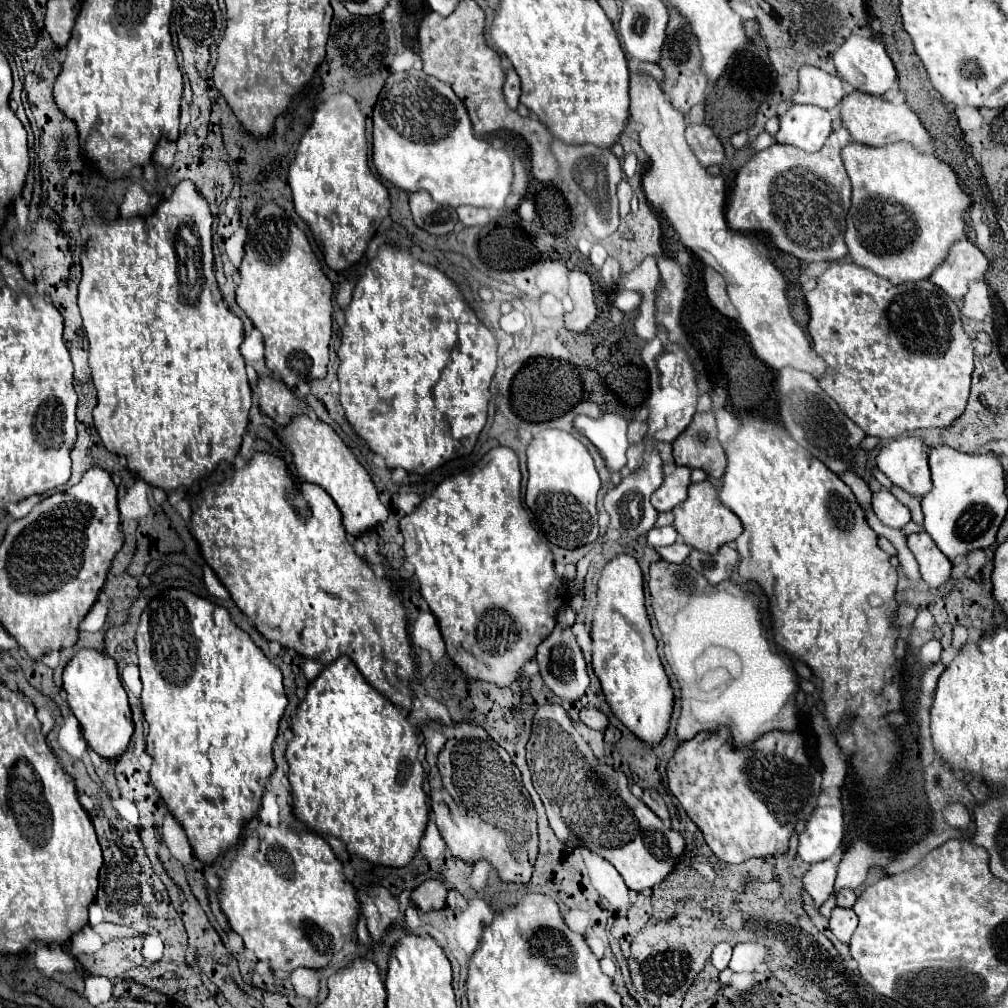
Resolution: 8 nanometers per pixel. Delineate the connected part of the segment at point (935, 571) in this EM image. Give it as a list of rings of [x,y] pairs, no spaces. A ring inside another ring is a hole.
[[[917,532],[907,536],[907,546],[913,552],[915,560],[919,562],[919,570],[923,580],[929,584],[933,590],[941,590],[949,584],[951,580],[951,568],[953,564],[941,550],[937,550],[935,542],[929,538],[927,532]]]

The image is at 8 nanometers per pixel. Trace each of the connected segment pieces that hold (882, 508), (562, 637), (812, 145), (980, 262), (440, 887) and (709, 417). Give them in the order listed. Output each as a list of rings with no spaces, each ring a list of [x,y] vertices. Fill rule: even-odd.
[[[889,490],[873,494],[873,512],[889,528],[903,528],[911,520],[911,512]]]
[[[557,626],[553,630],[553,634],[539,644],[537,648],[537,656],[535,660],[541,666],[541,676],[545,680],[545,684],[561,698],[567,702],[575,702],[581,696],[585,696],[585,690],[589,686],[589,674],[587,674],[587,664],[583,658],[581,648],[577,646],[575,636],[571,634],[571,628],[561,628]]]
[[[793,104],[781,114],[781,128],[777,132],[779,144],[791,144],[805,152],[821,150],[831,128],[831,114],[819,106]]]
[[[963,238],[961,242],[953,244],[943,266],[931,274],[931,282],[953,300],[961,300],[969,290],[969,282],[985,280],[985,272],[987,258],[975,244]]]
[[[427,880],[423,882],[419,888],[415,888],[411,900],[415,902],[417,908],[421,908],[423,912],[429,910],[441,910],[447,904],[447,894],[449,894],[449,886],[443,880]]]
[[[713,410],[695,414],[687,430],[673,442],[673,458],[677,466],[701,468],[711,478],[721,478],[725,472],[725,450],[717,440]]]

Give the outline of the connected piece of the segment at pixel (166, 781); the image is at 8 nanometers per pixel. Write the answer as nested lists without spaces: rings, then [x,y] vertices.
[[[165,588],[159,596],[155,596],[153,600],[149,600],[147,608],[141,614],[141,622],[137,626],[137,636],[135,636],[135,644],[139,650],[139,670],[141,670],[141,682],[143,682],[143,692],[141,692],[141,702],[145,706],[145,720],[149,724],[149,734],[147,734],[147,752],[153,756],[153,766],[151,766],[151,782],[155,784],[155,788],[161,792],[163,802],[167,804],[167,808],[173,812],[173,816],[177,818],[177,822],[185,828],[189,844],[193,848],[193,854],[211,864],[223,850],[227,850],[229,846],[237,844],[237,838],[241,834],[241,826],[245,820],[251,820],[253,816],[257,816],[259,804],[261,804],[261,796],[267,784],[269,774],[275,768],[273,756],[271,756],[271,744],[277,738],[277,730],[279,730],[279,722],[281,716],[287,708],[287,696],[285,696],[285,688],[283,688],[283,674],[279,670],[279,666],[275,666],[251,640],[251,636],[247,632],[243,632],[233,620],[227,608],[201,598],[185,588]]]

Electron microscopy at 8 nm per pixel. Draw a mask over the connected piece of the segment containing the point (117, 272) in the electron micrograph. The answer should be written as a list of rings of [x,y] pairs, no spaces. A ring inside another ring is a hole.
[[[183,180],[177,184],[177,188],[173,188],[173,194],[169,198],[159,202],[145,216],[135,216],[135,218],[127,218],[127,220],[117,218],[113,222],[105,222],[105,218],[95,210],[95,202],[89,196],[83,198],[81,210],[83,210],[85,220],[83,220],[83,226],[79,228],[81,240],[83,240],[83,244],[81,244],[83,278],[79,282],[79,310],[81,310],[81,318],[83,318],[83,328],[89,338],[89,366],[91,366],[93,384],[97,388],[97,398],[99,398],[97,406],[93,410],[95,428],[97,428],[105,448],[109,452],[125,456],[129,470],[133,470],[145,482],[149,482],[165,492],[171,492],[181,486],[187,488],[201,474],[213,472],[219,466],[219,460],[231,460],[235,456],[235,452],[241,446],[241,438],[247,430],[249,408],[251,408],[251,388],[249,388],[247,374],[245,374],[245,360],[239,352],[239,346],[245,336],[243,322],[235,314],[231,314],[225,304],[221,304],[223,298],[221,298],[221,292],[217,288],[215,274],[213,274],[213,246],[211,246],[213,216],[209,212],[209,204],[205,202],[205,198],[201,198],[201,192],[197,192],[197,186],[193,186],[193,182]],[[181,224],[193,224],[193,228],[199,236],[199,242],[201,242],[201,264],[195,266],[195,276],[183,278],[183,284],[181,284],[181,276],[179,276],[181,272],[179,272],[179,262],[177,262],[177,252],[175,252],[175,234]]]

